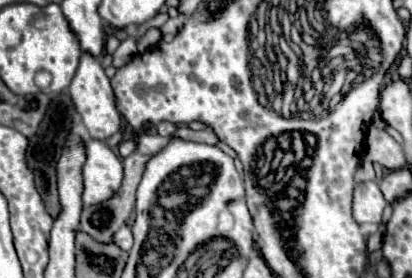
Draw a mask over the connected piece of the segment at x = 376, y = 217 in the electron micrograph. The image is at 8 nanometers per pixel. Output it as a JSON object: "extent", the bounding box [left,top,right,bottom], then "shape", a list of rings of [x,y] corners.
{"extent":[353,182,387,224],"shape":[[[377,182],[355,184],[355,190],[353,190],[353,218],[359,224],[363,224],[363,222],[379,224],[385,206],[387,206],[387,202],[385,202]]]}

